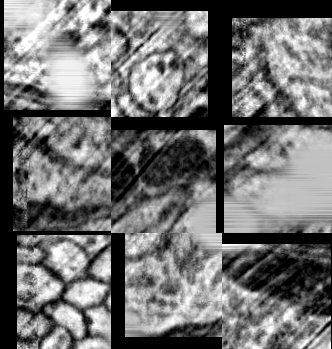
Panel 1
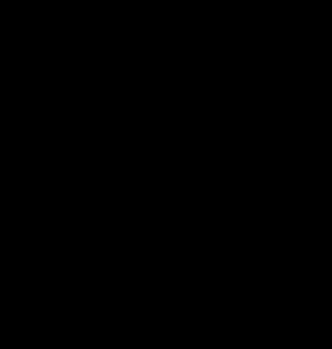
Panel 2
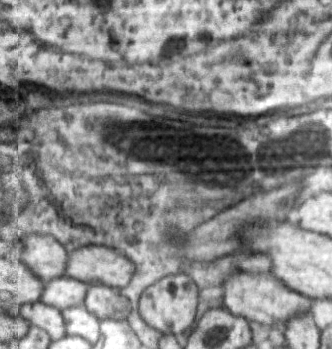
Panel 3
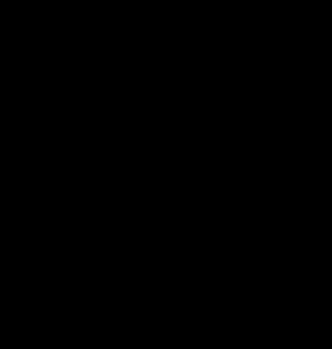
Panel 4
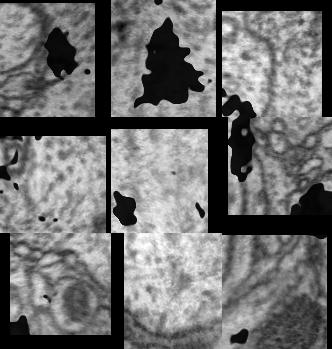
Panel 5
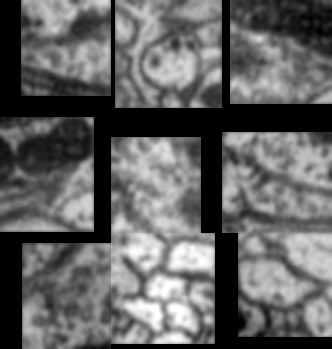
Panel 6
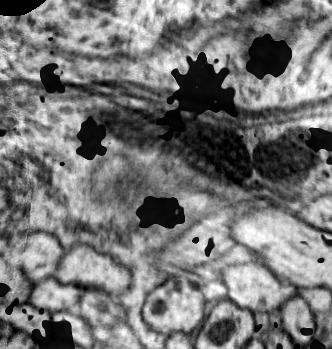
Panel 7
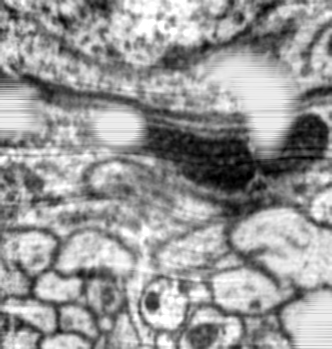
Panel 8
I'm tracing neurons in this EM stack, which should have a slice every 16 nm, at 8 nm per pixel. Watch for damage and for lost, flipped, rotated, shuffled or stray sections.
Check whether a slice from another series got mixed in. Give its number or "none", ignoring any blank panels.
5

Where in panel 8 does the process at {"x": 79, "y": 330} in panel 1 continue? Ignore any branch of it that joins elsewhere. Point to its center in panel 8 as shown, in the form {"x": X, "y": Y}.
{"x": 33, "y": 313}

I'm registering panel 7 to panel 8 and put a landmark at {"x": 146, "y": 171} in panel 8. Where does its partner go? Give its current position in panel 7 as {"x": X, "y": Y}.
{"x": 146, "y": 168}

